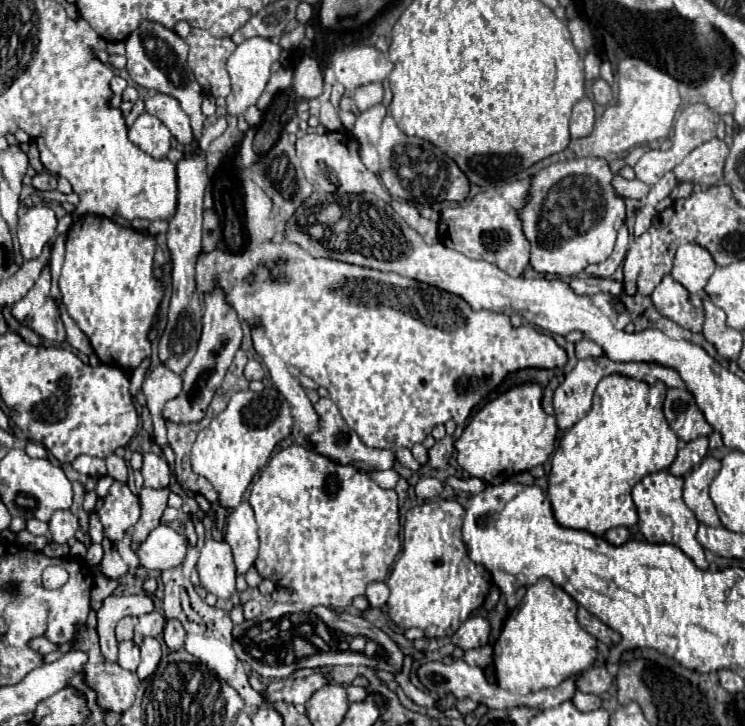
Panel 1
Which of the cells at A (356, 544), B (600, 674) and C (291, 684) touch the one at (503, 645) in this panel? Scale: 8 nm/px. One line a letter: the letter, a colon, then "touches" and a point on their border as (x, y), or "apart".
A: apart
B: touches (589, 668)
C: apart

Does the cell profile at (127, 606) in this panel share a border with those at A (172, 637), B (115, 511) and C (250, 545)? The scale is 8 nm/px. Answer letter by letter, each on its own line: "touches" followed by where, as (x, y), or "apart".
A: apart
B: apart
C: apart

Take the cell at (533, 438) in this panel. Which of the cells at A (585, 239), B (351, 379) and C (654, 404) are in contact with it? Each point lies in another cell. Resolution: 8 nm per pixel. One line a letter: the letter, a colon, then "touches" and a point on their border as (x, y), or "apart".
A: apart
B: touches (470, 416)
C: touches (555, 446)

